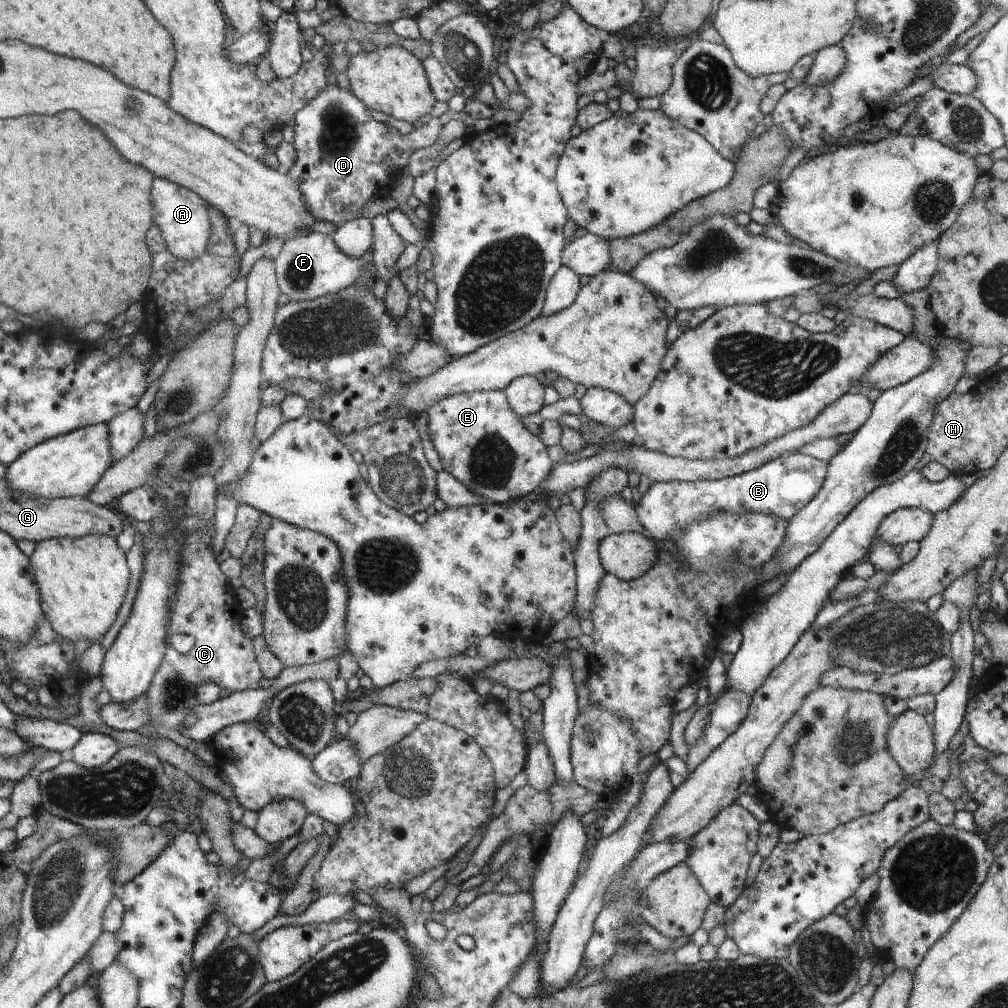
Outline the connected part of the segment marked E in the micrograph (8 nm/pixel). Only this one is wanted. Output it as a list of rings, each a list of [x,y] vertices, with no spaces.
[[[504,391],[461,392],[432,403],[424,412],[443,469],[486,502],[518,501],[536,490],[552,470],[544,442],[524,426]]]

